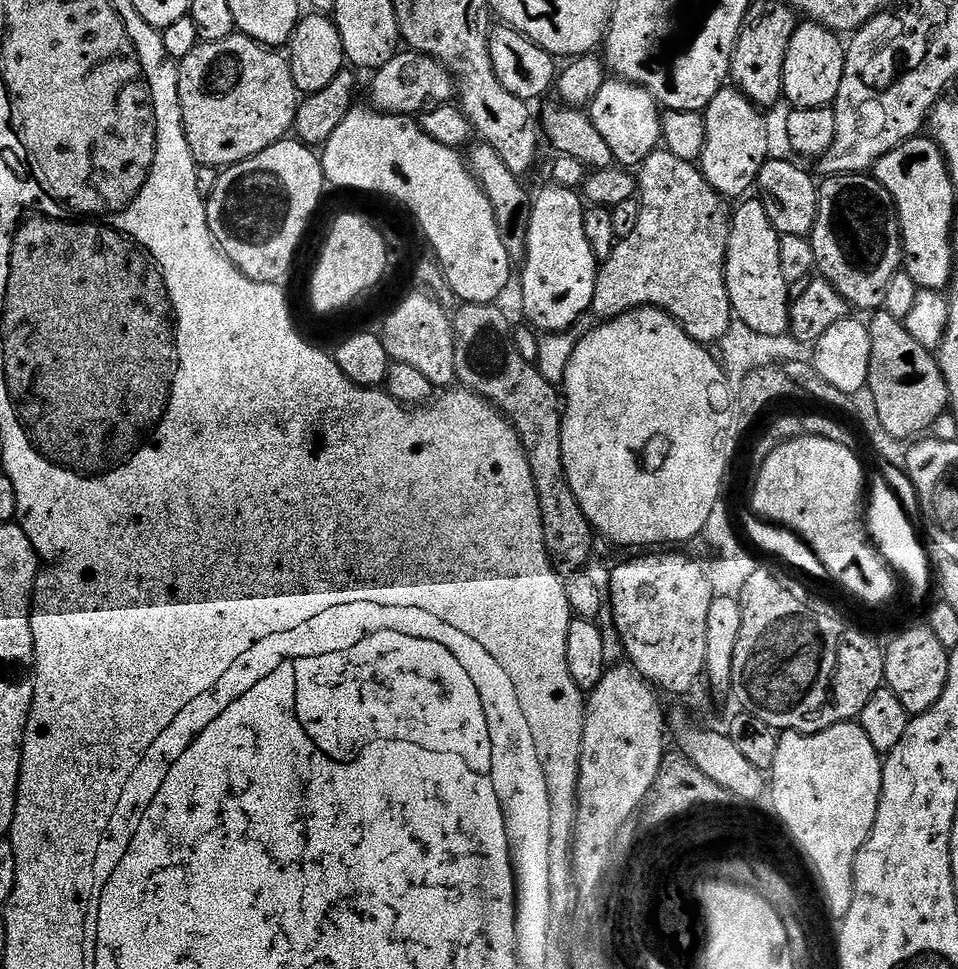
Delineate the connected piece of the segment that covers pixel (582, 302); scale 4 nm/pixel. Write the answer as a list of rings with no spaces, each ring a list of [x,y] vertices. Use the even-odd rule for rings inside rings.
[[[547,187],[540,193],[535,193],[532,201],[528,249],[522,261],[524,269],[521,272],[519,269],[518,272],[518,284],[520,280],[520,296],[524,299],[527,323],[541,333],[555,334],[569,331],[583,316],[589,315],[594,298],[598,261],[590,250],[590,242],[586,242],[586,204],[581,193],[571,188]]]

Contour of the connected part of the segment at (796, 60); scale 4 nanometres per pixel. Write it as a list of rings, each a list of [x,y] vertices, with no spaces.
[[[811,22],[797,23],[794,38],[790,38],[790,50],[786,50],[784,67],[785,101],[792,103],[793,109],[826,108],[839,97],[844,73],[845,45],[841,37],[829,28]]]

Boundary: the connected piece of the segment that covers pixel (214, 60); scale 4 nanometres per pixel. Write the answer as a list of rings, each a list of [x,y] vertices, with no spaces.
[[[237,34],[222,38],[222,42],[197,44],[185,60],[179,61],[178,71],[184,133],[197,165],[219,170],[231,168],[234,164],[254,158],[254,154],[262,154],[262,150],[274,146],[293,131],[298,93],[292,67],[277,49],[265,48],[257,40]]]

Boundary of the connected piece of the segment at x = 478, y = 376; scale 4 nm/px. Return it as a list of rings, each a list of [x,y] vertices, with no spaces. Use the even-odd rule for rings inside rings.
[[[495,303],[464,304],[452,320],[456,380],[469,392],[483,396],[505,416],[516,429],[530,462],[530,474],[538,490],[538,502],[544,527],[544,541],[552,569],[561,577],[583,573],[592,556],[592,523],[582,514],[574,490],[566,478],[562,462],[562,392],[540,373],[533,361],[518,354],[514,324],[504,317]]]

